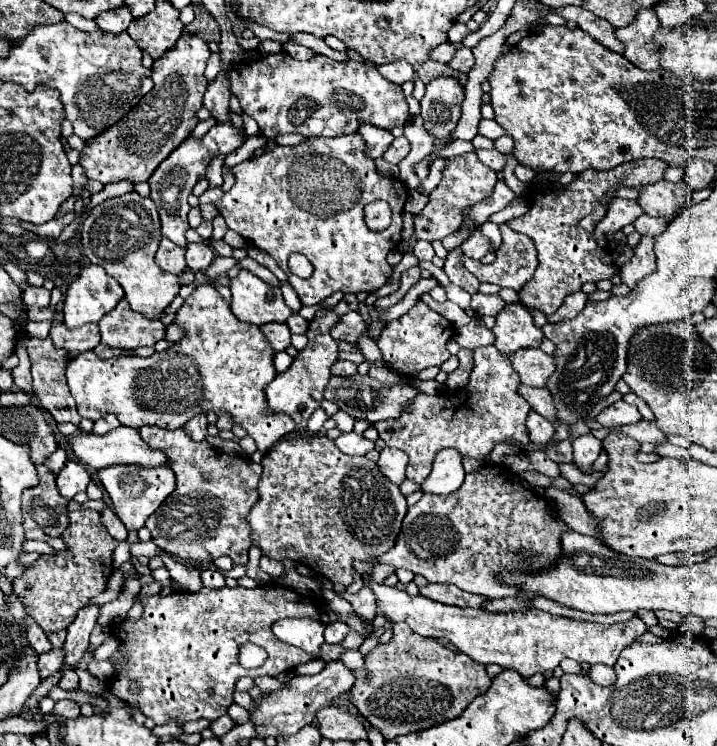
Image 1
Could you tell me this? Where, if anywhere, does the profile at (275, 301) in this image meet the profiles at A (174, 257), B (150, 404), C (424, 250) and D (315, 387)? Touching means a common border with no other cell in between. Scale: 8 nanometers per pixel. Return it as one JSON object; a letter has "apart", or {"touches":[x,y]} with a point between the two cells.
{"A":"apart","B":{"touches":[241,320]},"C":"apart","D":"apart"}

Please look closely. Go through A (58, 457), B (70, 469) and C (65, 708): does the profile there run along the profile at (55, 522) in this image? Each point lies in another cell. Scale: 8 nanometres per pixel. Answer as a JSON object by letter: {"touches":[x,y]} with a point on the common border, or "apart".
{"A":{"touches":[50,470]},"B":{"touches":[58,490]},"C":"apart"}

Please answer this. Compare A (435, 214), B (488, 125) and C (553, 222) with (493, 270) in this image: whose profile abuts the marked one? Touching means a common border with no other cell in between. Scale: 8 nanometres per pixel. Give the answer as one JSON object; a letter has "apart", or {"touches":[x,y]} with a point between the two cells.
{"A":"apart","B":"apart","C":{"touches":[535,248]}}

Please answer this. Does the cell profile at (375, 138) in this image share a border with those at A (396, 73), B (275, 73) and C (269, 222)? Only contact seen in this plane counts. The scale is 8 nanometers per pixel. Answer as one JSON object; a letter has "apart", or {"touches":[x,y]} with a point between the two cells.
{"A":"apart","B":{"touches":[373,125]},"C":{"touches":[364,147]}}

